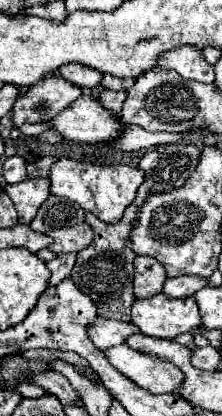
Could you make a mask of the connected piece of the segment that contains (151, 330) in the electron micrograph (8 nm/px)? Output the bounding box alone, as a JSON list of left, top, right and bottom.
[132,293,202,339]

